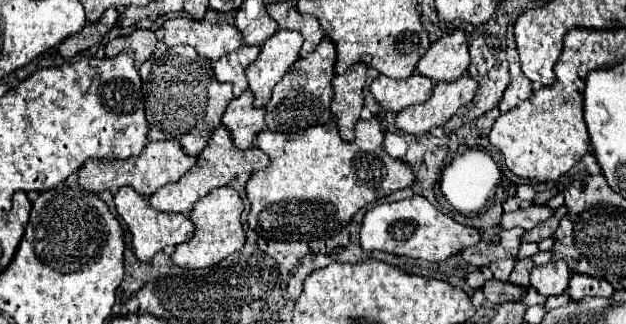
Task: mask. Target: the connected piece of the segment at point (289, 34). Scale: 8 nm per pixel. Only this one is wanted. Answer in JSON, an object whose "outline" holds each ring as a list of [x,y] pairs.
{"outline":[[[277,31],[261,45],[259,57],[247,67],[249,89],[255,95],[253,105],[265,107],[271,99],[271,89],[283,79],[291,63],[297,61],[303,37],[297,31]]]}

